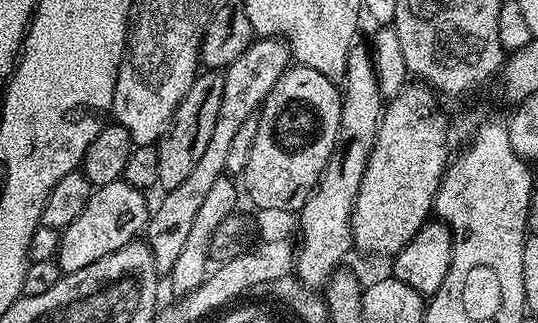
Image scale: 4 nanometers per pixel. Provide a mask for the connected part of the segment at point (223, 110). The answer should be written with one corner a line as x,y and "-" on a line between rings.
263,37
256,39
240,55
240,59
233,61
224,71
224,93
220,99
220,113
216,115
216,127
208,139
208,147
204,147
204,155
192,167
188,179
180,183
180,187
167,189
161,195
162,202
153,206
150,219
144,230
144,240
150,246
150,253
154,261
154,268
159,274
166,275
171,272
178,260
184,245
191,234
192,221
212,183
227,172
225,160
228,147
232,147
232,138
240,123
257,114
261,104
272,91
272,87
280,79
280,75
291,64
290,50
285,41
276,37

